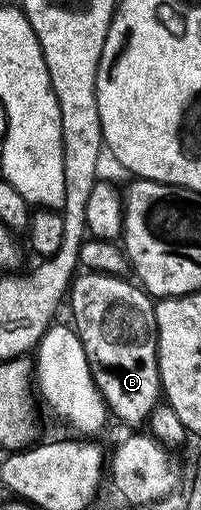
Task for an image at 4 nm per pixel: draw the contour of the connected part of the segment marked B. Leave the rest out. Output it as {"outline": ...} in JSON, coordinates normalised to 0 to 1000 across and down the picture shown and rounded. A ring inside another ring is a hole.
{"outline":[[[433,529],[423,535],[388,535],[368,541],[338,573],[338,598],[348,590],[348,610],[368,616],[368,633],[358,631],[363,647],[388,651],[388,667],[408,671],[408,682],[428,694],[428,706],[448,718],[448,729],[468,741],[478,763],[507,775],[522,786],[542,812],[567,814],[607,829],[632,829],[647,841],[687,841],[687,837],[741,824],[751,810],[771,798],[791,796],[796,776],[806,771],[806,749],[796,747],[796,731],[786,729],[786,661],[776,657],[776,629],[766,627],[766,596],[771,588],[731,578],[721,569],[682,553],[642,555],[627,543],[607,539],[527,539],[507,531]]]}

